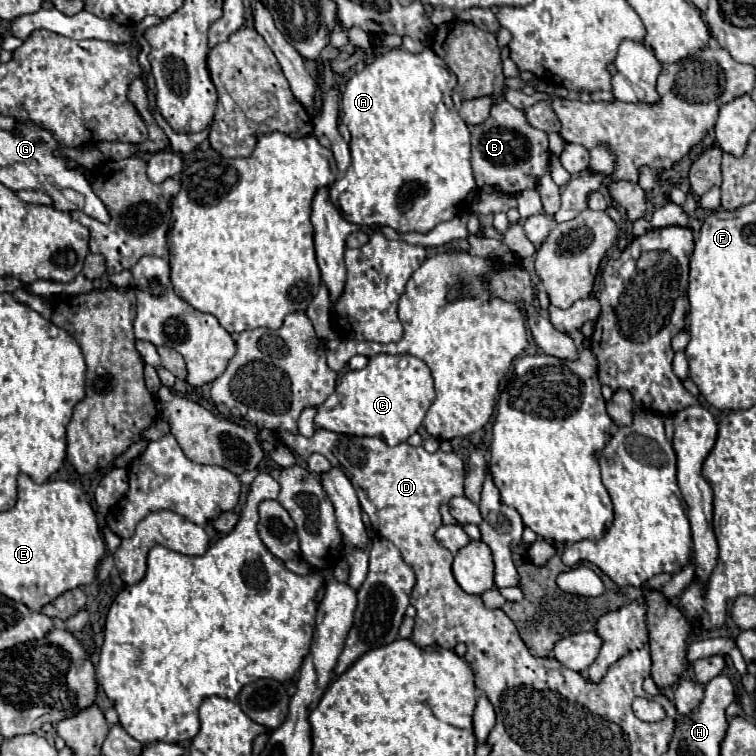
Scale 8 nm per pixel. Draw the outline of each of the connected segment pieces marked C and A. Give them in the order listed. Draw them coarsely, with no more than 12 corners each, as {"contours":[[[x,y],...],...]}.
{"contours":[[[410,354],[350,370],[314,424],[398,446],[422,426],[434,380]],[[394,48],[342,92],[358,226],[428,234],[476,182],[456,76]]]}

